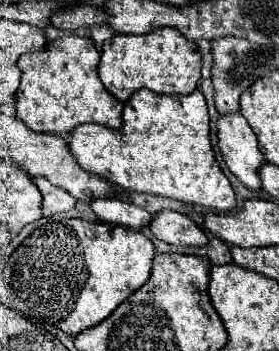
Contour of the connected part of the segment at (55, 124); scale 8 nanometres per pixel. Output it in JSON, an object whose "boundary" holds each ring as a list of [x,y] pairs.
{"boundary":[[[68,34],[52,40],[38,52],[26,52],[18,60],[22,70],[20,88],[16,92],[18,118],[34,132],[68,136],[72,128],[84,122],[98,122],[118,130],[122,126],[124,102],[116,100],[98,78],[100,52],[86,36]]]}

